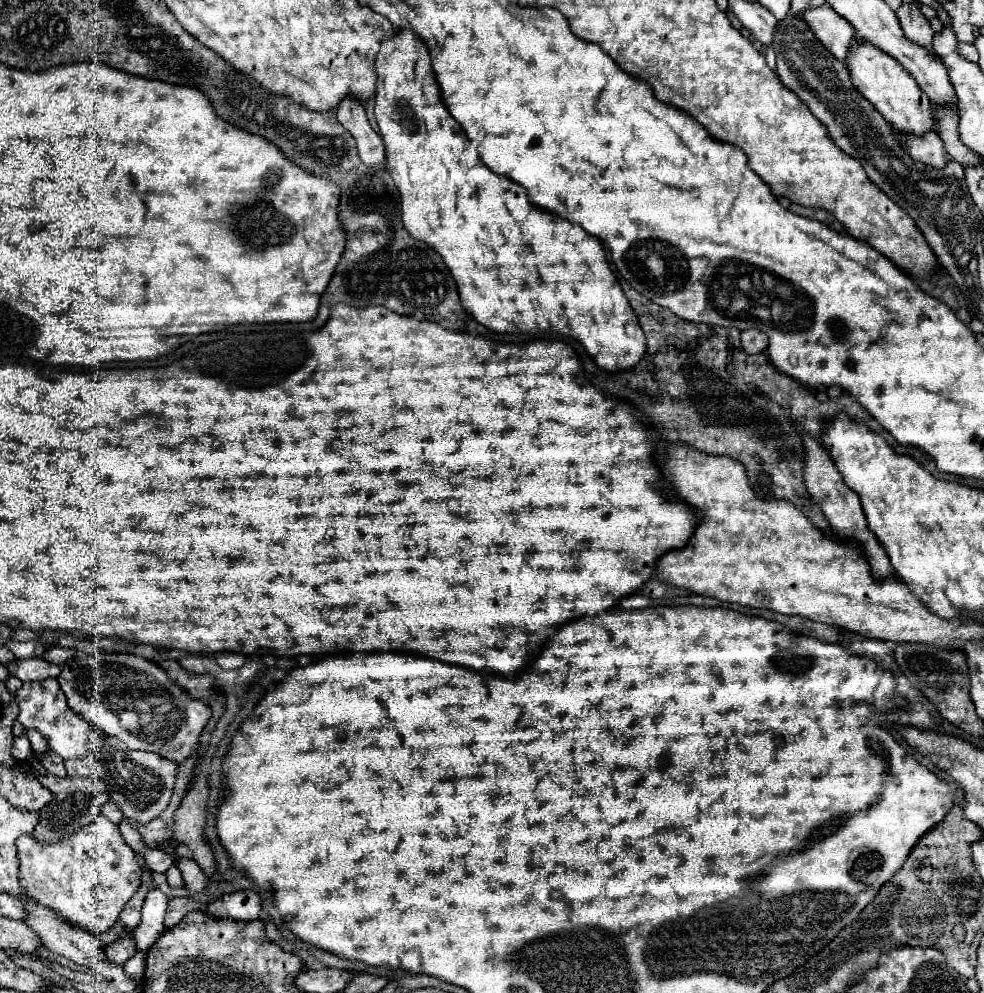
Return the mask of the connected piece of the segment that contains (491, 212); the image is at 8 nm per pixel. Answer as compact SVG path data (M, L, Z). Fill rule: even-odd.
M396 31L376 57L376 121L386 145L386 165L402 195L402 221L406 231L438 251L456 279L464 309L496 333L560 333L574 337L606 371L634 367L646 351L646 337L610 271L602 243L580 225L546 213L528 201L524 187L514 181L490 181L494 175L480 167L472 143L440 99L432 73L428 47L412 31Z

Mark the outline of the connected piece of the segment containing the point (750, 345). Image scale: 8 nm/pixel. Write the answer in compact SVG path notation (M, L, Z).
M758 329L742 331L742 347L746 353L762 353L768 347L768 335Z

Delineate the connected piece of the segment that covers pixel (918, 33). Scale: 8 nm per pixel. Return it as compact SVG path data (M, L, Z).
M902 5L896 11L896 15L898 15L904 35L908 39L912 39L912 43L920 43L920 47L932 47L934 31L932 31L928 19L920 13L918 5Z

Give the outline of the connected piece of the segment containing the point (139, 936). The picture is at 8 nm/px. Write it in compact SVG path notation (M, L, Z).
M152 889L146 899L144 899L144 907L142 907L142 925L136 927L132 931L138 951L146 953L156 939L164 933L164 913L168 907L168 899L160 889Z

